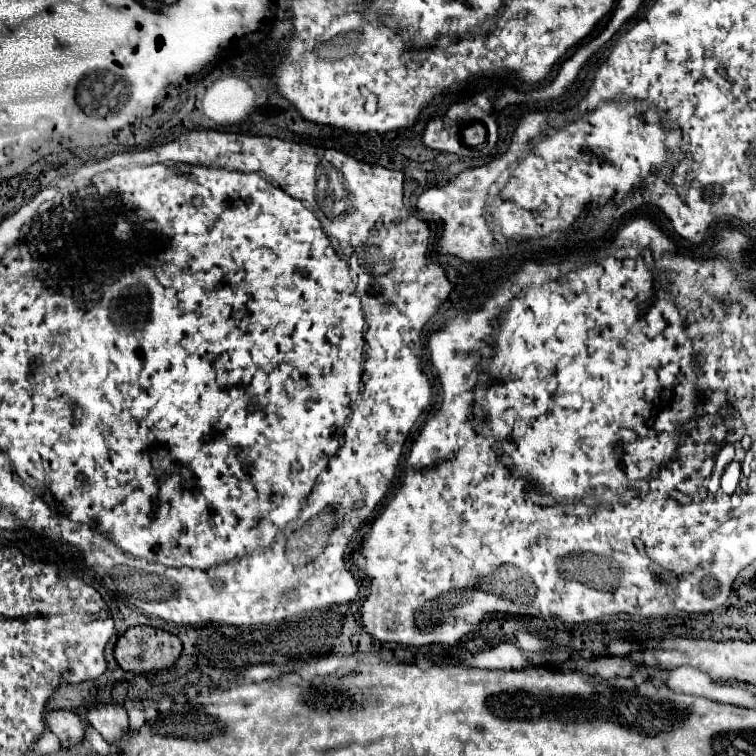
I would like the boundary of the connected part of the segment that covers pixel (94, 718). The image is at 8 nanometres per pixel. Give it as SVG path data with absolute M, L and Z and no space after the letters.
M119 703L89 707L87 709L87 719L103 735L103 739L111 745L119 743L129 731L127 711Z

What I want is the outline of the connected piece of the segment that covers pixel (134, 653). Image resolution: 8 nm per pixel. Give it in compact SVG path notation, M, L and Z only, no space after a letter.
M131 627L119 637L115 659L121 669L143 673L171 667L181 651L183 645L177 635L155 627Z

